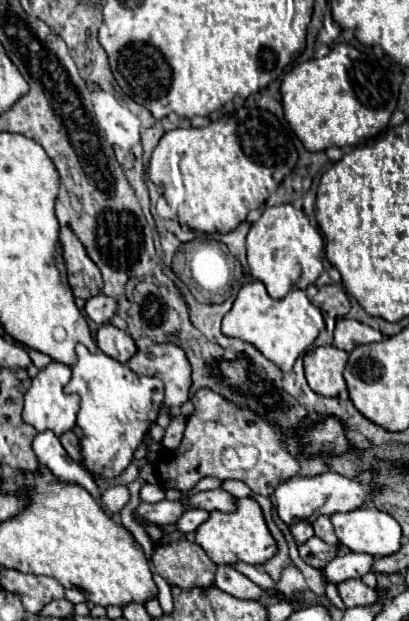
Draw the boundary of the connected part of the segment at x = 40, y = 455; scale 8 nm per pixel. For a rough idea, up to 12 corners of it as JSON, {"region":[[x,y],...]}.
{"region":[[54,432],[36,434],[38,462],[64,482],[80,484],[100,502],[100,486],[62,448]]}

